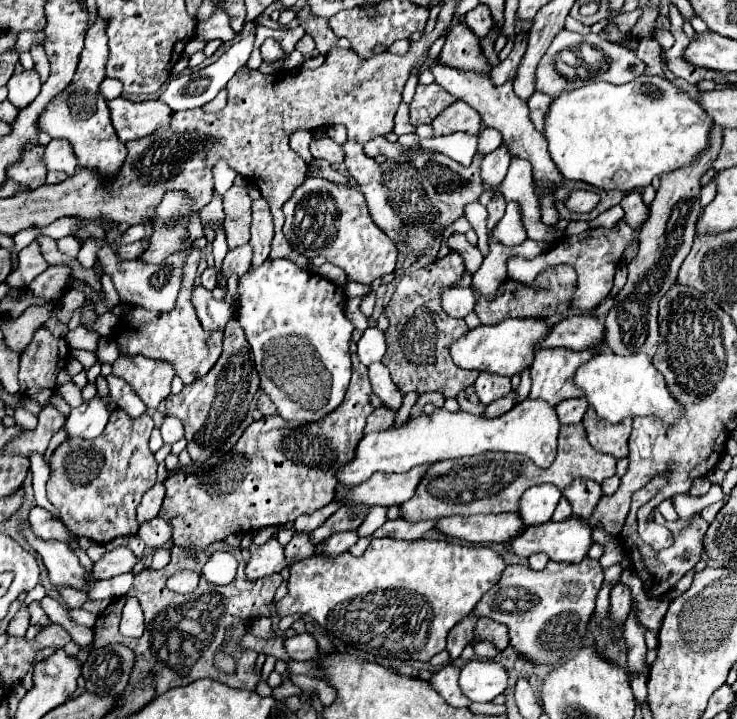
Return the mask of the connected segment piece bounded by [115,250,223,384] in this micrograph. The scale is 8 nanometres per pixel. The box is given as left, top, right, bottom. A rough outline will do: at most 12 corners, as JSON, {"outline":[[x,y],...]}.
{"outline":[[200,250],[187,258],[177,306],[131,308],[115,330],[121,354],[165,360],[185,384],[221,356],[191,304]]}

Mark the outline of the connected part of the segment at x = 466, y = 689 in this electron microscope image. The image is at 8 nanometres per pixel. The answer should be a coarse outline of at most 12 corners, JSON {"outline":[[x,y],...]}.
{"outline":[[473,658],[459,686],[471,702],[491,702],[505,692],[507,670]]}

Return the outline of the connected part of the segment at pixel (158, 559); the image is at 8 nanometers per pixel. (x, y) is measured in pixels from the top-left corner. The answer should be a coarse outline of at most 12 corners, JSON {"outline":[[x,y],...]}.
{"outline":[[170,549],[154,552],[151,568],[160,570],[171,560]]}

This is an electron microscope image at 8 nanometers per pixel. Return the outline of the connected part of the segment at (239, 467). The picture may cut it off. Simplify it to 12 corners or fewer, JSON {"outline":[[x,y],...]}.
{"outline":[[353,354],[319,424],[253,422],[205,474],[171,474],[173,546],[283,526],[331,502],[373,412]]}

